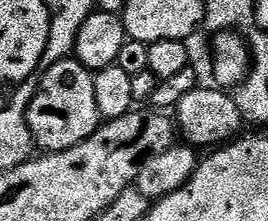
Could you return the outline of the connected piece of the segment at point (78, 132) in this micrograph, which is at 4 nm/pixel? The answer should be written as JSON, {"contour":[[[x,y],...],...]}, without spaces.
{"contour":[[[73,57],[58,59],[51,67],[41,72],[38,88],[26,110],[26,124],[35,148],[43,152],[67,151],[76,144],[89,139],[100,126],[100,116],[96,109],[96,89],[93,74],[82,63]]]}

